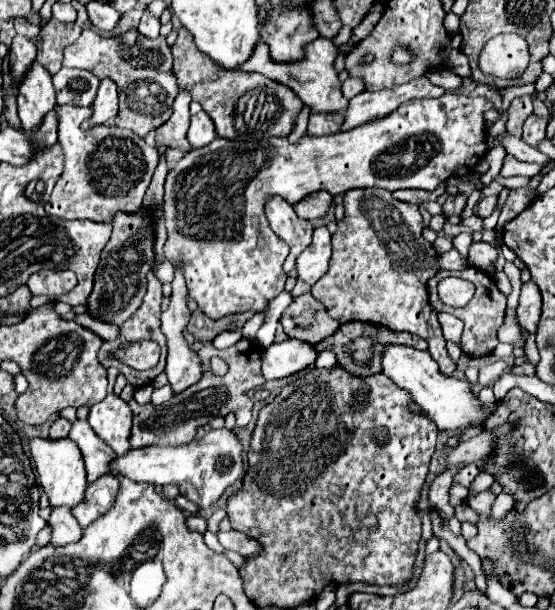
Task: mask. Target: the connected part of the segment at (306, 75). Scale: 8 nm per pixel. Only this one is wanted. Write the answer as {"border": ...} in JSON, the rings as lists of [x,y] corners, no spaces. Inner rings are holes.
{"border":[[[318,38],[312,44],[306,46],[306,58],[300,62],[292,62],[292,64],[278,64],[272,62],[270,54],[268,54],[268,46],[266,44],[258,44],[254,54],[250,56],[250,60],[242,66],[242,70],[246,72],[260,72],[264,76],[268,76],[270,80],[276,80],[280,84],[290,86],[296,96],[312,110],[312,112],[342,112],[346,110],[348,98],[342,96],[342,82],[338,78],[338,72],[334,68],[334,60],[338,56],[338,46],[332,44],[332,40],[326,38]]]}

